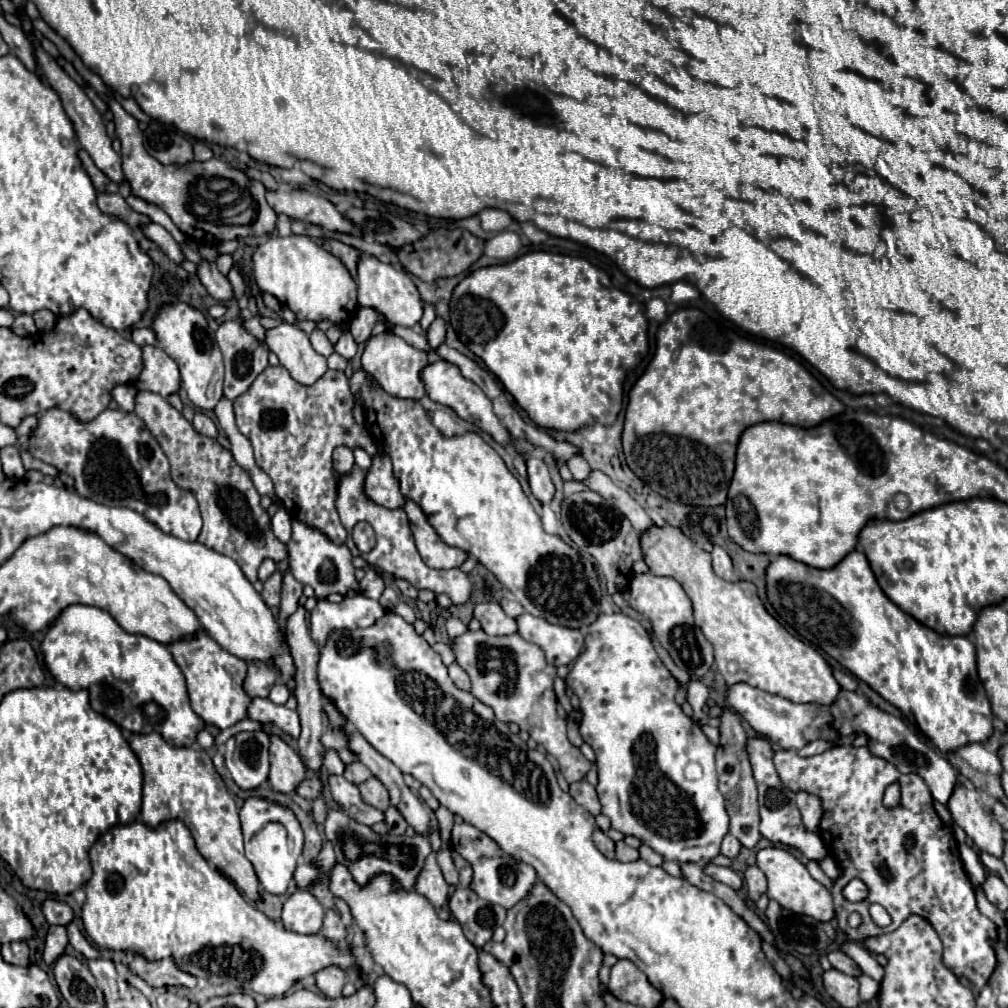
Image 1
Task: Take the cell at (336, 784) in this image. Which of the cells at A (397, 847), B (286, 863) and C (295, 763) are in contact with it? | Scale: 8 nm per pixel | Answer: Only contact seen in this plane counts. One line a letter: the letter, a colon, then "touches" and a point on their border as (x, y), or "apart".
A: touches (354, 818)
B: apart
C: apart

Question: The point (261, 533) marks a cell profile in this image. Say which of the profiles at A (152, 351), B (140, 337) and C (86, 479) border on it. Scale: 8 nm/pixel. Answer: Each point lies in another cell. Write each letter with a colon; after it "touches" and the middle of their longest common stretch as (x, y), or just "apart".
A: touches (152, 392)
B: apart
C: touches (170, 471)

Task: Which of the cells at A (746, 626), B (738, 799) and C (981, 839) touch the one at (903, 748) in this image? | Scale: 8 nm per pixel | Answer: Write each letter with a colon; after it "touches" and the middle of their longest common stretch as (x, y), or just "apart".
A: touches (784, 696)
B: touches (737, 713)
C: touches (951, 793)

